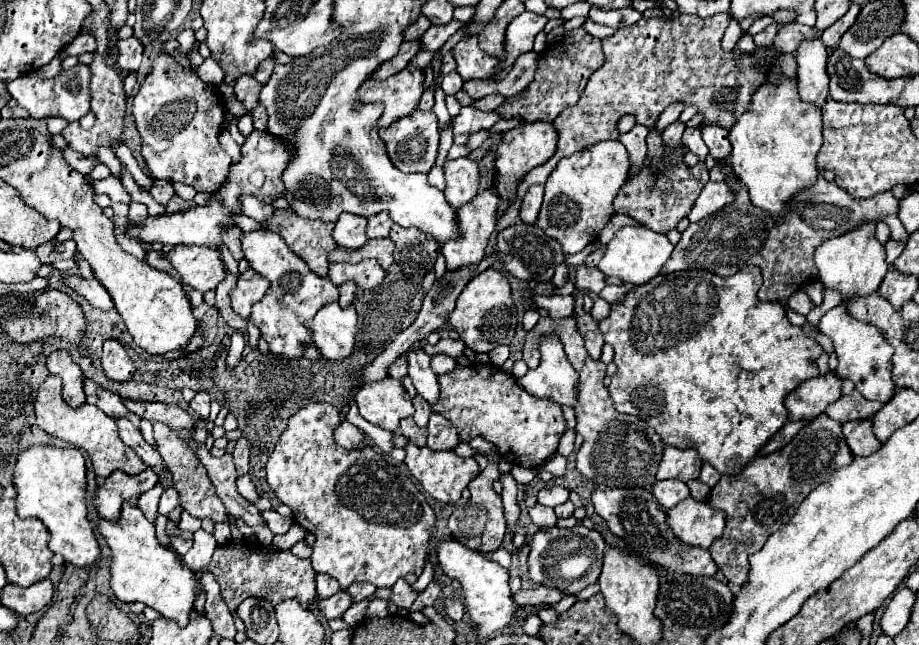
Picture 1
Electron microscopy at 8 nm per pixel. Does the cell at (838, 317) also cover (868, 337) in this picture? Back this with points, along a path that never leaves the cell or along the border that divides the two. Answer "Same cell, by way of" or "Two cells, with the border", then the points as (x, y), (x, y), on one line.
Same cell, by way of (850, 335)

